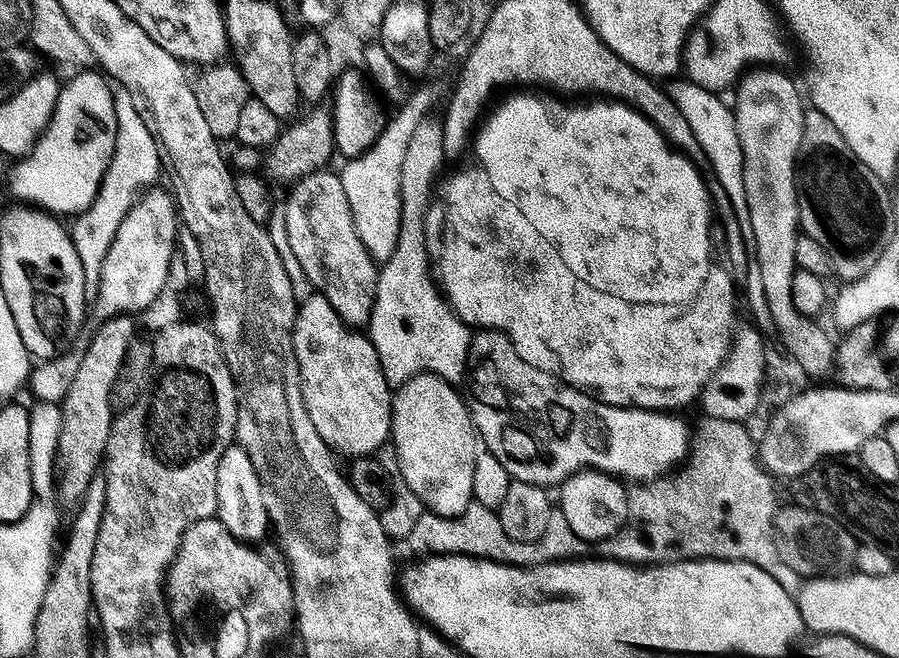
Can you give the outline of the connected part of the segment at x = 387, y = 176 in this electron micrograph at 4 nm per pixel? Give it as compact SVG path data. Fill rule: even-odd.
M432 78L424 83L422 83L406 100L406 102L399 108L398 112L392 117L392 115L385 121L385 126L383 130L380 132L378 139L372 143L371 147L367 149L360 156L351 157L344 162L343 168L339 169L339 176L342 180L342 186L344 188L344 193L346 194L346 198L348 199L348 206L350 206L351 216L353 218L353 224L355 226L355 230L360 238L360 240L365 244L367 249L371 252L377 252L383 248L384 244L388 244L387 246L394 246L400 237L400 228L401 228L401 172L402 172L402 163L404 163L406 158L406 149L408 145L412 144L414 131L418 128L420 124L422 124L429 116L427 116L432 108L432 106L436 105L439 101L440 103L443 101L444 95L447 93L448 86L438 78Z

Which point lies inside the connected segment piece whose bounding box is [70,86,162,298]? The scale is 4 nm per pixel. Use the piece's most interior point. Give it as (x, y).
(136, 160)

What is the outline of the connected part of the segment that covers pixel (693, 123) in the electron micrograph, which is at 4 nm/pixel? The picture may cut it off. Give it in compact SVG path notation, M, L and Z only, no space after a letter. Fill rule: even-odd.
M683 82L670 88L672 101L686 114L686 122L690 122L690 130L694 130L694 138L702 146L706 154L708 164L716 172L716 177L720 183L721 193L732 203L731 211L737 221L747 221L747 206L743 196L743 154L739 148L738 134L735 133L735 118L733 109L720 101L721 97L715 92L707 92L704 88L691 82Z

